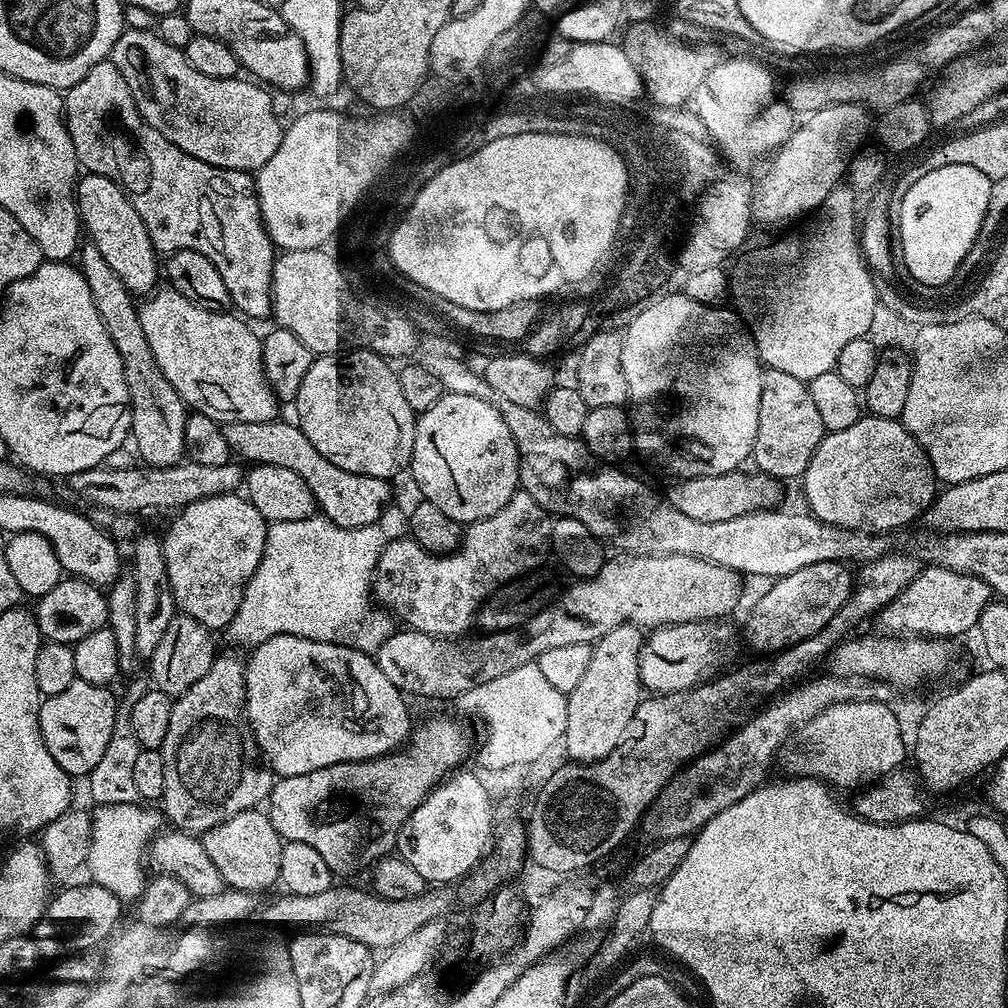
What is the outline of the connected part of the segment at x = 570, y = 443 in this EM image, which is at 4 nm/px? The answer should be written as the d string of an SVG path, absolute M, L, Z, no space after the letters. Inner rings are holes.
M497 399L495 406L502 414L502 418L506 422L506 426L510 428L510 434L516 443L518 450L518 458L520 459L520 488L526 494L530 494L530 498L534 498L534 502L542 505L545 513L555 514L556 516L569 516L578 522L582 522L582 526L586 526L586 530L590 530L590 534L600 541L601 545L609 546L613 544L616 550L621 553L632 553L634 555L692 555L696 559L702 559L711 564L717 564L723 568L729 568L734 574L745 572L748 576L768 576L767 578L775 578L777 576L785 576L786 574L794 574L794 570L802 570L802 566L814 566L814 562L838 562L844 564L853 560L856 566L869 563L870 561L891 553L894 546L892 546L893 537L888 534L877 534L874 532L851 532L849 528L842 526L834 526L822 522L817 516L809 514L807 511L801 512L780 512L781 510L765 510L762 512L751 512L750 514L742 514L738 518L730 518L726 522L694 522L694 518L689 518L688 515L682 514L682 510L674 510L672 504L662 502L662 498L656 494L652 488L647 488L642 481L636 476L627 476L626 473L620 469L620 466L613 466L608 462L598 462L596 457L588 451L588 447L583 442L583 439L574 436L563 436L558 434L548 423L544 420L543 415L536 408L527 408L526 406L518 406L509 400Z

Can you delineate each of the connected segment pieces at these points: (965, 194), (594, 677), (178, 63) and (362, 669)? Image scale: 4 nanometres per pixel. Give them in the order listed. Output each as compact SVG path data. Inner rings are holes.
M954 163L942 166L938 170L930 170L930 174L918 178L918 182L914 182L914 186L910 186L910 190L906 190L906 198L902 198L902 206L900 207L900 227L898 235L900 235L900 252L898 248L898 256L904 259L902 268L909 273L914 279L923 284L926 288L942 287L944 284L953 283L956 272L960 268L960 264L964 259L969 257L969 252L975 244L976 237L980 232L983 224L984 215L987 214L987 202L990 199L991 186L993 180L982 170L978 170L969 164Z
M618 624L591 645L586 671L578 678L578 686L567 693L562 747L569 761L596 764L622 742L626 726L630 726L630 718L634 718L634 710L642 699L640 647L645 639L645 633L635 625Z
M127 27L119 36L118 42L112 47L111 62L122 74L122 78L126 79L127 86L130 87L131 96L135 100L135 104L139 108L139 113L142 114L143 120L148 125L153 126L154 130L158 130L167 141L173 142L174 146L178 146L187 156L197 158L197 160L206 162L207 165L212 165L215 168L225 168L226 170L238 170L239 172L257 173L262 166L266 166L266 162L270 162L270 158L274 158L274 154L278 154L278 146L284 137L284 128L280 120L276 117L276 108L272 105L273 93L267 87L261 86L255 79L243 78L239 75L231 76L230 78L211 78L208 74L202 74L200 71L191 66L186 58L183 49L174 47L165 39L162 39L157 31L146 30L144 28Z
M278 634L266 638L260 644L255 645L251 652L252 657L247 657L244 665L244 715L249 728L252 729L252 736L256 739L256 746L260 750L261 757L277 777L296 777L298 774L310 773L311 770L324 769L328 765L341 764L346 761L372 760L374 757L393 751L399 745L396 743L400 739L403 741L409 735L412 728L411 722L408 722L407 702L409 701L405 693L399 692L394 682L387 680L386 674L378 670L375 659L369 653L330 642L314 642L310 638L298 638L294 634Z

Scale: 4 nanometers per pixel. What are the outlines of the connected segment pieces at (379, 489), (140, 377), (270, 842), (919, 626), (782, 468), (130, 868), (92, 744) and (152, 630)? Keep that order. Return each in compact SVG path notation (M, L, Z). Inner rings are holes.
M277 418L266 422L234 422L223 425L222 431L233 453L241 456L241 461L248 460L249 465L269 464L294 470L294 474L298 474L298 478L302 478L302 482L310 488L319 515L330 522L343 528L361 528L379 521L391 501L388 500L392 496L388 489L389 481L370 474L354 474L350 470L342 470L342 466L334 466L334 462L322 458L322 454L310 446L310 438L302 434L299 423L289 420Z
M91 242L85 243L79 249L78 267L86 278L86 286L90 286L90 298L94 298L94 306L98 306L98 318L102 318L106 334L110 334L110 342L114 342L114 350L118 350L122 358L122 370L126 374L128 391L130 440L131 443L136 443L135 455L139 459L141 456L144 459L141 461L150 468L165 468L181 463L185 459L184 423L190 412L174 386L166 382L158 362L154 362L150 342L146 342L146 334L142 331L133 293L129 292L121 279L114 274L114 270L110 270L102 254L98 254Z
M251 808L234 814L232 818L218 822L208 832L203 833L202 839L206 854L210 854L210 862L218 866L218 874L222 874L227 887L257 894L264 893L266 888L277 887L285 841L274 830L267 811Z
M924 566L913 581L878 613L879 631L884 634L915 634L929 638L953 638L977 627L982 610L994 593L982 578L956 568Z
M764 368L762 371L762 394L758 402L758 434L754 438L750 457L751 463L756 463L753 464L755 471L765 472L767 476L774 476L781 482L792 480L795 476L796 479L803 477L814 450L818 450L825 435L822 418L818 415L818 409L814 407L814 401L810 398L807 383L790 374L782 374L782 370Z
M143 803L102 804L91 813L92 833L90 848L86 861L86 872L89 872L91 883L106 886L121 902L135 901L146 883L146 846L161 831L162 816L152 806Z
M75 680L60 694L45 696L40 701L40 729L50 758L73 778L87 777L100 761L113 733L117 697L103 684Z
M140 534L135 537L134 543L136 545L132 548L132 572L130 572L130 578L134 582L134 642L132 650L137 657L141 656L144 662L148 662L151 661L166 626L170 626L170 618L177 615L178 609L172 597L166 574L161 537Z

